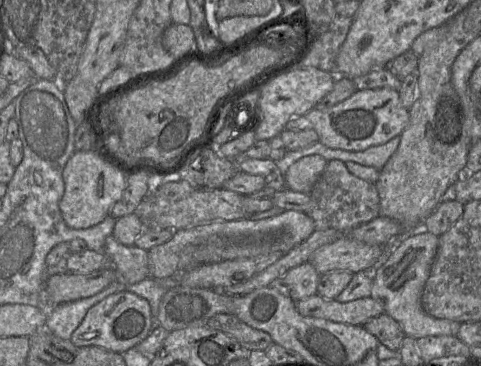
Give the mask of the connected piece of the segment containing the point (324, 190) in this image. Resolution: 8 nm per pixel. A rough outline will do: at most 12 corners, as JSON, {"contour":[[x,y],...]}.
{"contour":[[331,160],[309,193],[316,230],[380,215],[375,184]]}

